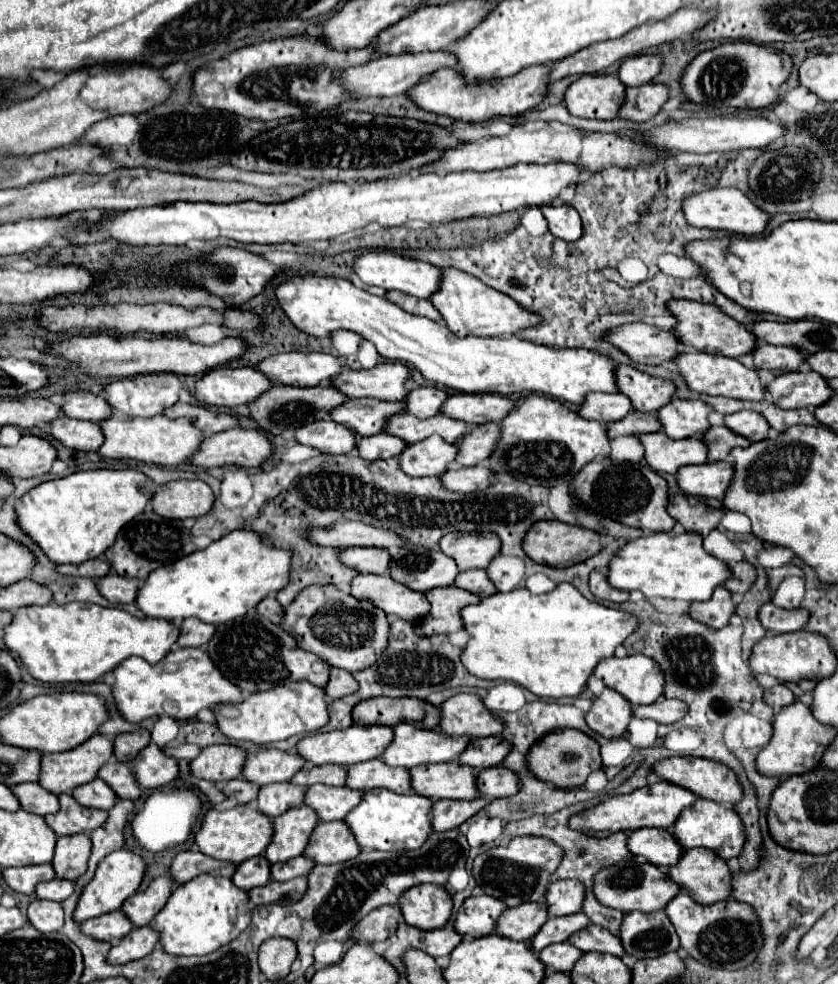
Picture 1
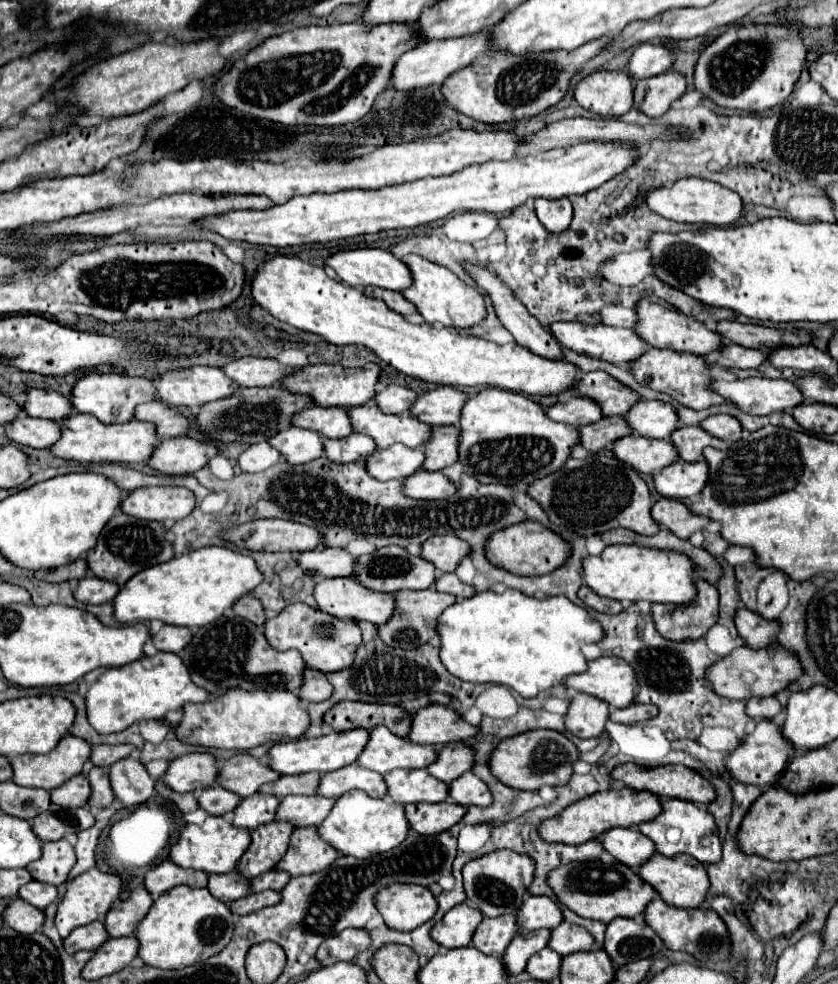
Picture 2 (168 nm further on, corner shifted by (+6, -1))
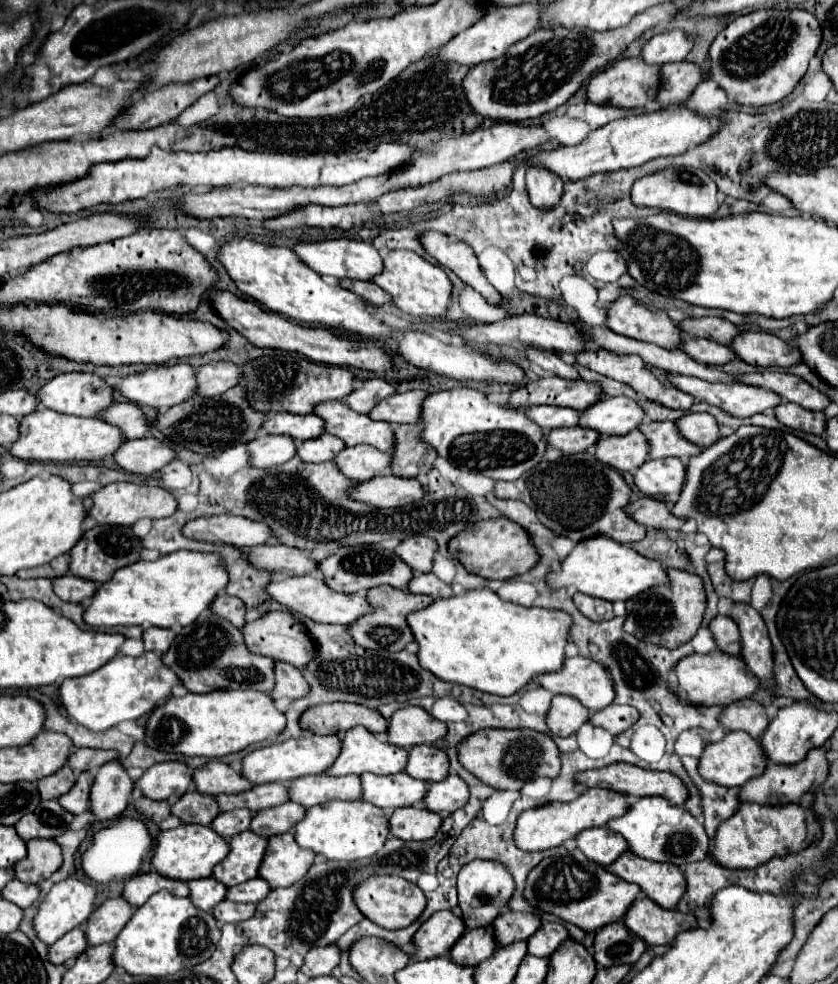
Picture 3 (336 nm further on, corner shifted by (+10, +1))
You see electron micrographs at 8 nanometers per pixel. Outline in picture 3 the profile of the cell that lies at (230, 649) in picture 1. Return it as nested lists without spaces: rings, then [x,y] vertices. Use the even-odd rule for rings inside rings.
[[[209,610],[201,612],[193,624],[181,628],[173,640],[173,646],[163,654],[161,660],[177,674],[183,688],[193,694],[201,694],[203,684],[211,690],[251,688],[269,692],[273,688],[273,660],[251,654],[243,642],[241,630],[223,618],[209,614]]]

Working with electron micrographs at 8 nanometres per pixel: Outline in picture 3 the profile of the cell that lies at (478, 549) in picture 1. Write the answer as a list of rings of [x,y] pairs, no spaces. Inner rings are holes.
[[[423,534],[405,538],[405,540],[401,540],[399,546],[395,548],[397,556],[399,556],[407,566],[411,566],[411,570],[413,570],[415,574],[419,574],[419,572],[429,572],[429,570],[431,570],[435,550],[437,550],[437,542],[425,538]]]

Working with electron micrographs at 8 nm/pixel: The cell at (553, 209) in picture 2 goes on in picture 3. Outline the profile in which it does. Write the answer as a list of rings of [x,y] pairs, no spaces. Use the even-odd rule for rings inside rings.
[[[527,166],[527,192],[533,206],[551,208],[563,194],[563,180],[543,166]]]

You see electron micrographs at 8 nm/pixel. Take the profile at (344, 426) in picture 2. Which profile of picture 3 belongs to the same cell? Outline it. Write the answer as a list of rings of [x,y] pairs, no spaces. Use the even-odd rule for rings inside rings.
[[[277,412],[277,414],[269,414],[265,418],[261,430],[265,430],[267,434],[291,436],[299,444],[299,442],[321,436],[323,424],[313,414],[299,416],[299,414],[289,414],[289,412]]]

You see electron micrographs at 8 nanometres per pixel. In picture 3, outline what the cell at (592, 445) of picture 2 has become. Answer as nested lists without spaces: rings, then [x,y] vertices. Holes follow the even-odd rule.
[[[581,426],[573,428],[555,428],[545,434],[547,444],[557,448],[563,456],[571,456],[577,452],[585,452],[589,446],[593,446],[599,440],[599,434]]]

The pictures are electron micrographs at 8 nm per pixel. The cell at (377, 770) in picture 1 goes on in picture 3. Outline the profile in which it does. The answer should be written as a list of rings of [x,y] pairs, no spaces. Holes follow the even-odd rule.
[[[325,774],[303,776],[289,782],[287,792],[289,792],[289,800],[301,804],[303,808],[329,800],[359,800],[361,780],[355,774],[345,778],[325,778]]]

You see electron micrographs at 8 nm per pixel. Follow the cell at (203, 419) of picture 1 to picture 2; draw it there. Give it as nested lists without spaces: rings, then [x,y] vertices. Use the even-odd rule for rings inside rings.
[[[153,400],[149,404],[137,406],[135,418],[141,422],[153,422],[157,426],[157,434],[161,434],[165,438],[183,436],[191,430],[189,418],[185,418],[181,412],[177,412],[175,408],[167,406],[161,400]]]

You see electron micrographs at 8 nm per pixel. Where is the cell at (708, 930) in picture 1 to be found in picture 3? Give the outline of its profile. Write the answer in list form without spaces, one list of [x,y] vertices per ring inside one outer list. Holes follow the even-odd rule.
[[[645,896],[637,898],[629,906],[623,922],[629,930],[633,930],[633,934],[637,934],[649,946],[673,944],[679,932],[697,928],[697,918],[693,918],[693,914],[665,910]]]

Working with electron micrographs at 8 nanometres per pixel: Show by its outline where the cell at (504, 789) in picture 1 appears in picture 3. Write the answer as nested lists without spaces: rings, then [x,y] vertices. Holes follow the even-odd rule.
[[[449,774],[445,780],[441,782],[429,782],[427,794],[423,798],[423,806],[429,812],[437,812],[437,814],[453,814],[457,808],[463,808],[469,800],[469,788],[467,784],[455,776]]]

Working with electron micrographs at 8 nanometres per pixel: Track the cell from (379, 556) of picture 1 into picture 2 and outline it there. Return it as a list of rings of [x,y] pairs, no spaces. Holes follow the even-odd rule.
[[[317,548],[311,552],[303,552],[299,558],[301,568],[313,576],[353,576],[355,574],[355,556],[345,548]]]

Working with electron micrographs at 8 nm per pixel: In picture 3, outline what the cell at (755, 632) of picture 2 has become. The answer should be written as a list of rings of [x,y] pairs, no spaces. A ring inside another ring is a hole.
[[[721,614],[715,616],[709,622],[709,630],[721,652],[733,654],[733,656],[741,652],[741,640],[737,638],[737,626],[733,626],[733,620],[729,616],[721,616]]]

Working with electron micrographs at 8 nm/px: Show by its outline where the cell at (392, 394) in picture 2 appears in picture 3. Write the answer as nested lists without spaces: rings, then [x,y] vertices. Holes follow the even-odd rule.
[[[371,378],[371,380],[365,380],[363,382],[363,388],[353,390],[343,402],[351,410],[361,412],[361,414],[367,414],[381,398],[387,398],[391,394],[395,394],[395,388],[389,382],[385,382],[381,378]]]

